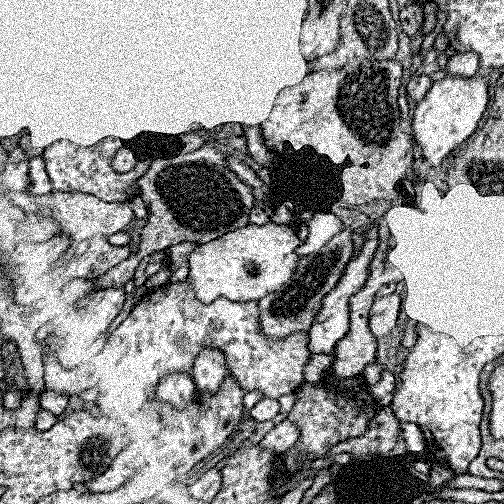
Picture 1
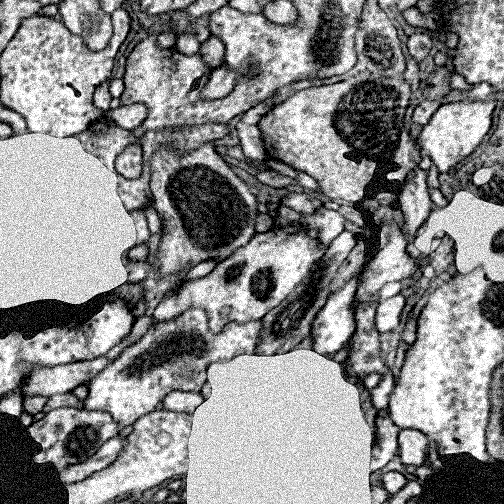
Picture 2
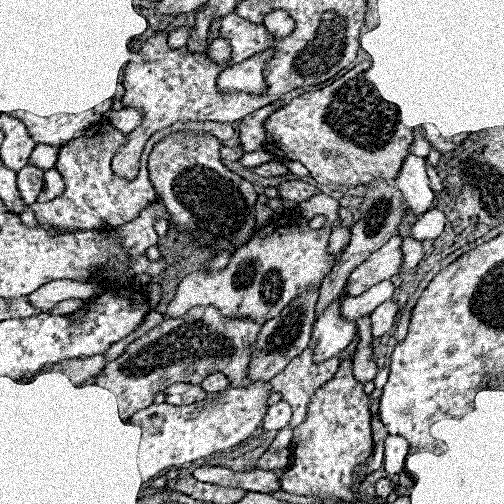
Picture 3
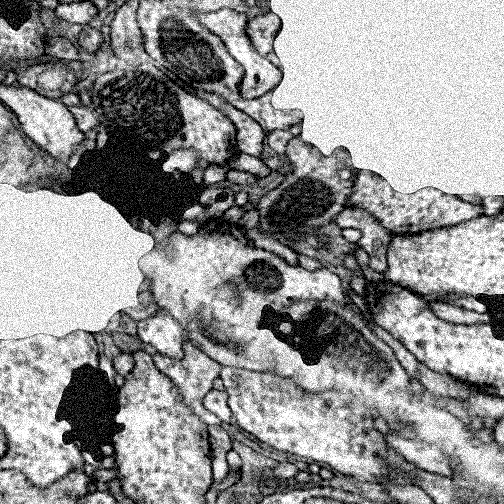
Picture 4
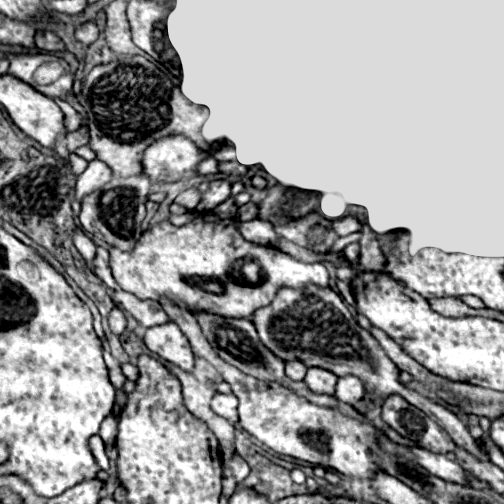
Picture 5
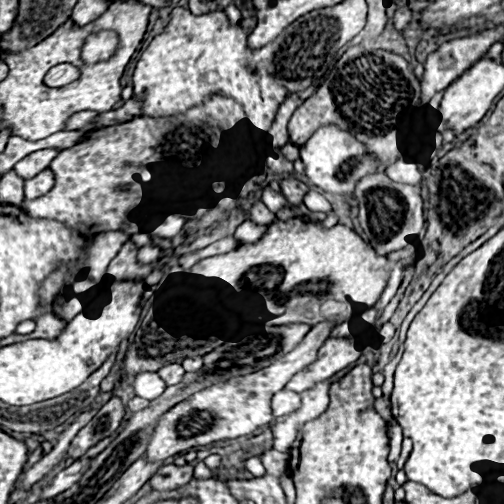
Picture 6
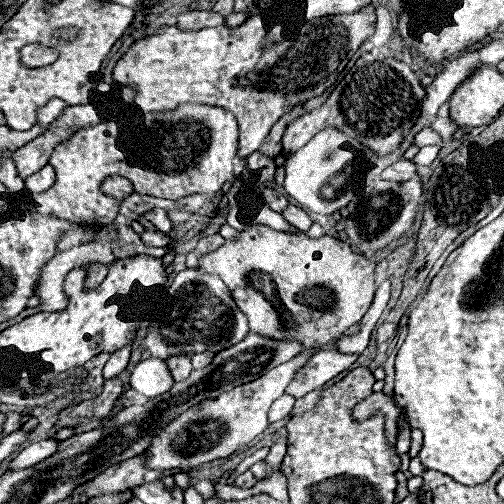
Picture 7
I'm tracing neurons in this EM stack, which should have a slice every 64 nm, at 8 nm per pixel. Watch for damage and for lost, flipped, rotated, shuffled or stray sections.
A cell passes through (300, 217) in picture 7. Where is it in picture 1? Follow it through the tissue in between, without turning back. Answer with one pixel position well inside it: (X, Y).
(323, 226)

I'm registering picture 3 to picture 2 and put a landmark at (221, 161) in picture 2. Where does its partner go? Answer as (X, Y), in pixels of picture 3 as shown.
(222, 160)

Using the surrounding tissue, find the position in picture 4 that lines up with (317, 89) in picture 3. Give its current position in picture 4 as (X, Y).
(190, 89)

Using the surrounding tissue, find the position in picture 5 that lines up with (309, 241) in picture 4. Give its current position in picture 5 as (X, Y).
(301, 236)

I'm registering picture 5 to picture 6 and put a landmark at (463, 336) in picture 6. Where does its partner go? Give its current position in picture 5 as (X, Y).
(30, 320)

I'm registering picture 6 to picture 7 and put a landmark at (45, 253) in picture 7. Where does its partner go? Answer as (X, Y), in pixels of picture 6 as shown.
(29, 270)

